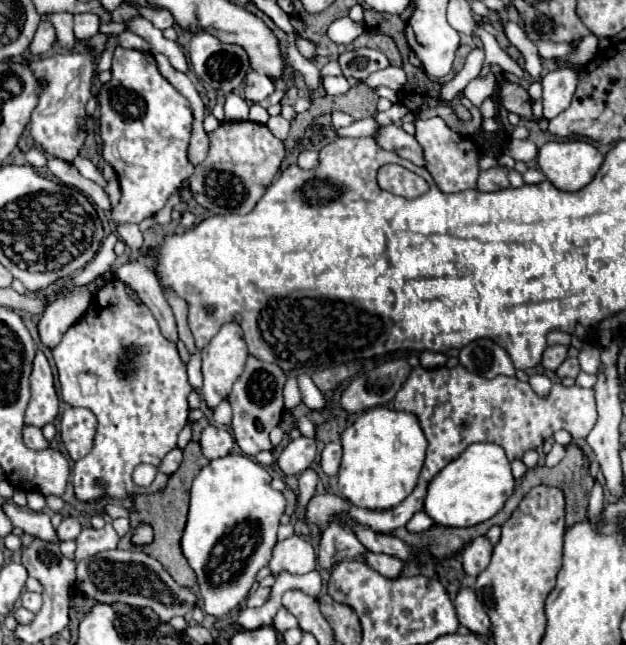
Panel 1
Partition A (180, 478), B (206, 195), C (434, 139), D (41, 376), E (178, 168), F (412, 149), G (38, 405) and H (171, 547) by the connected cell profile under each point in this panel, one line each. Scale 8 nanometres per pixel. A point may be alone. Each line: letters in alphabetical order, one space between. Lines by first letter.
A H
B
C
D G
E
F

